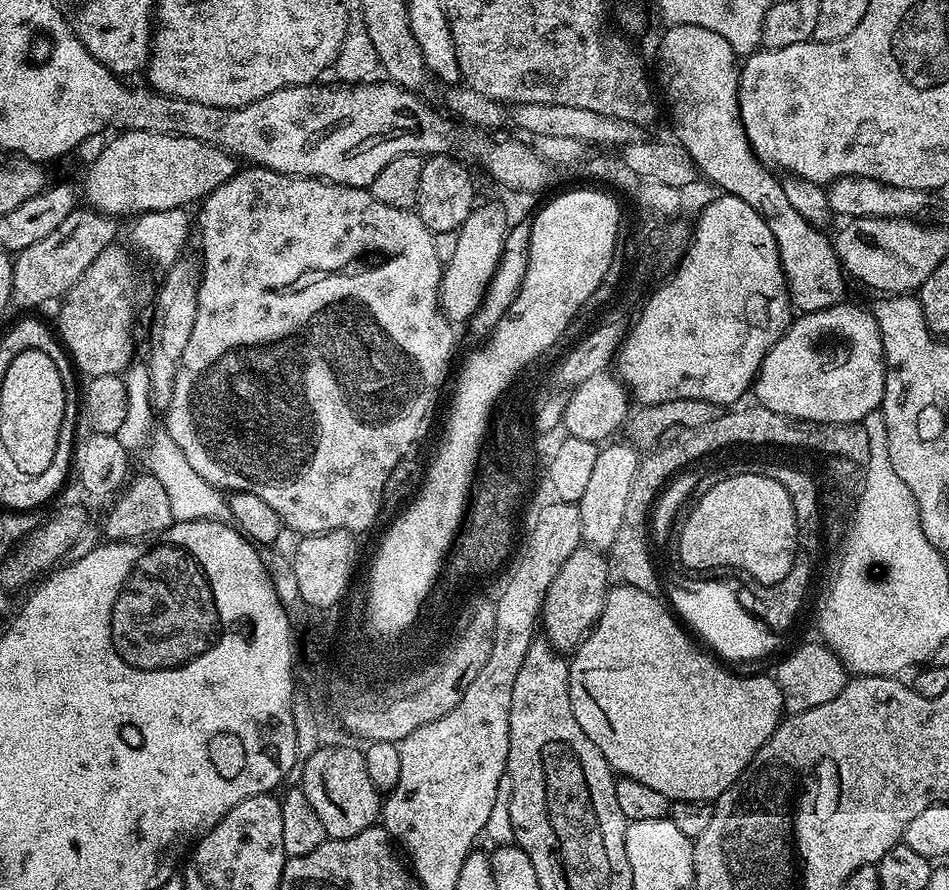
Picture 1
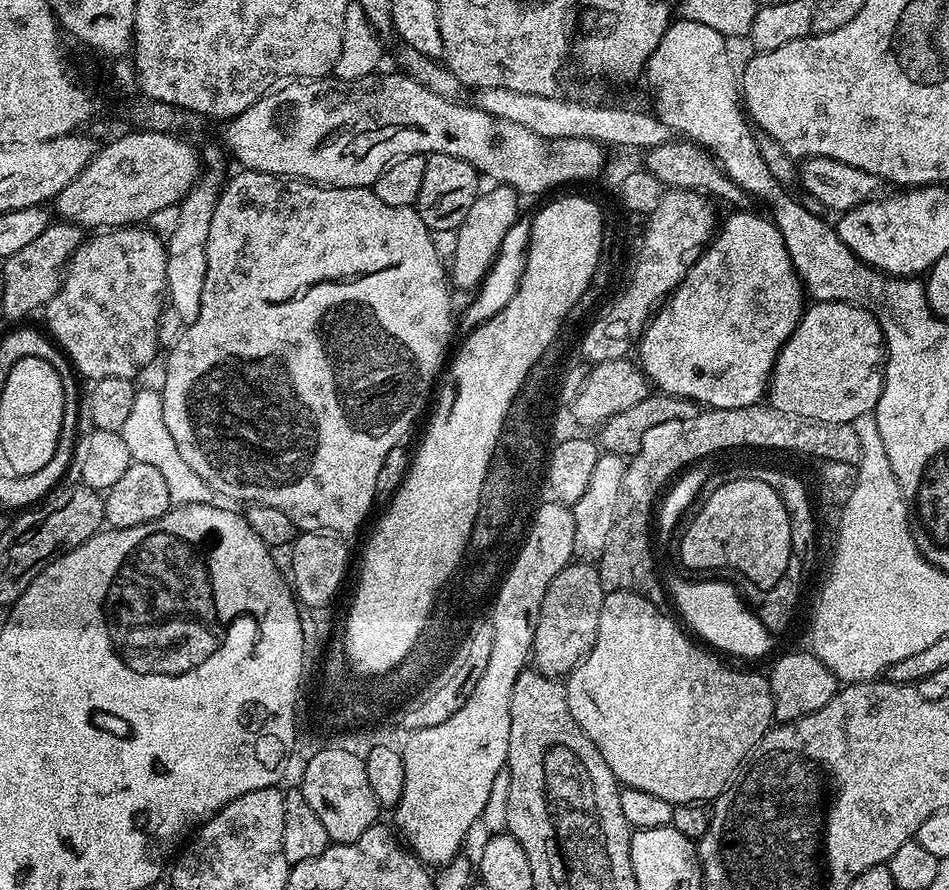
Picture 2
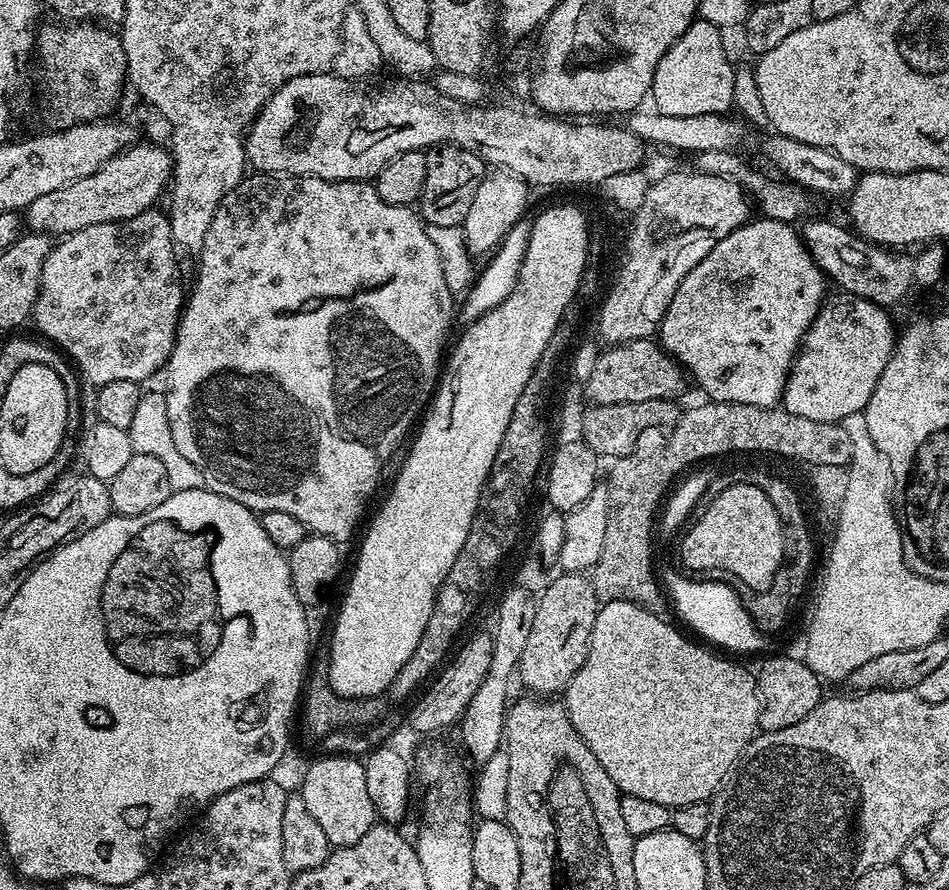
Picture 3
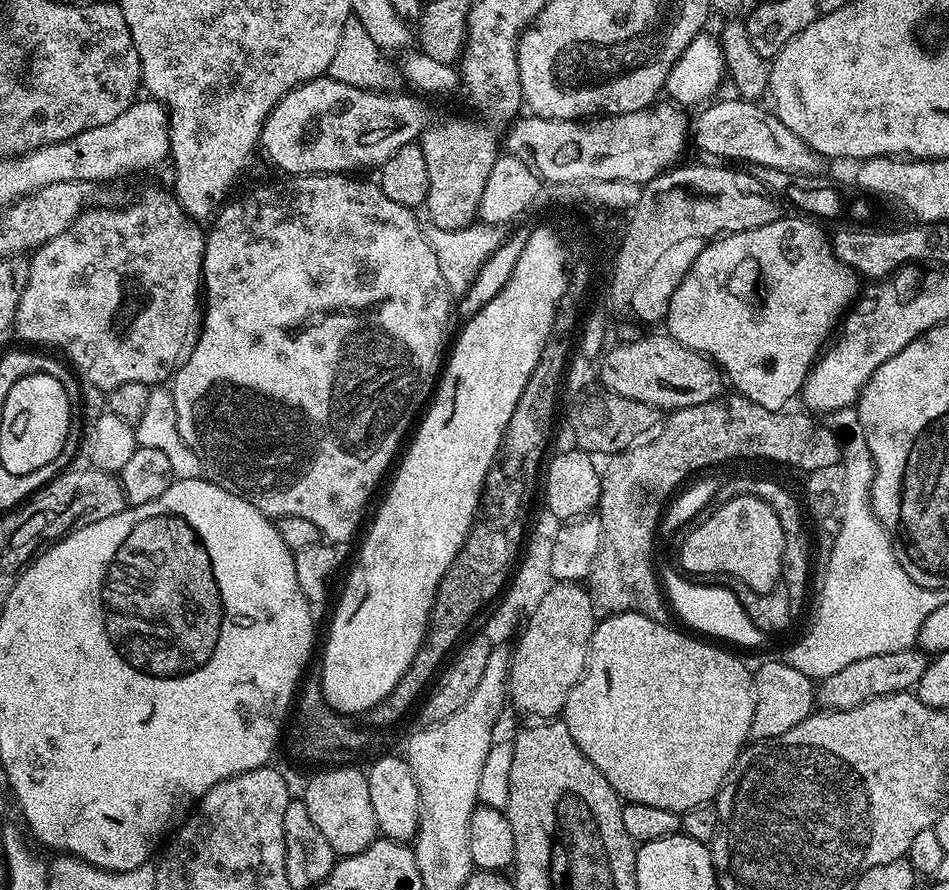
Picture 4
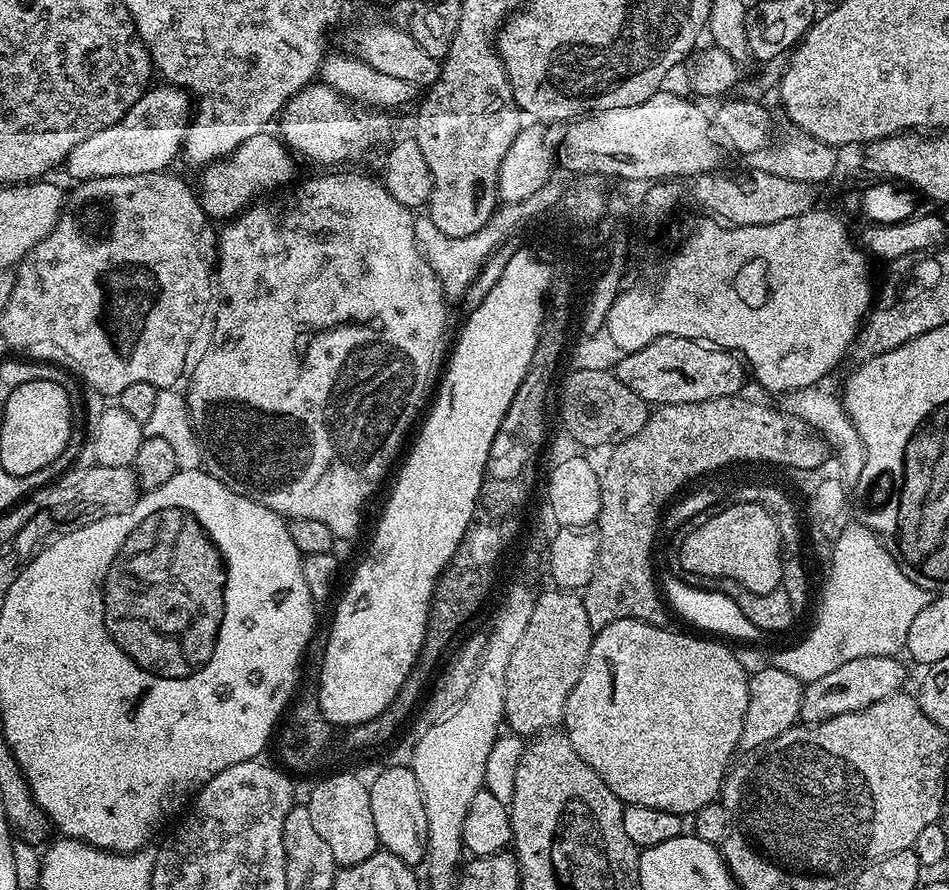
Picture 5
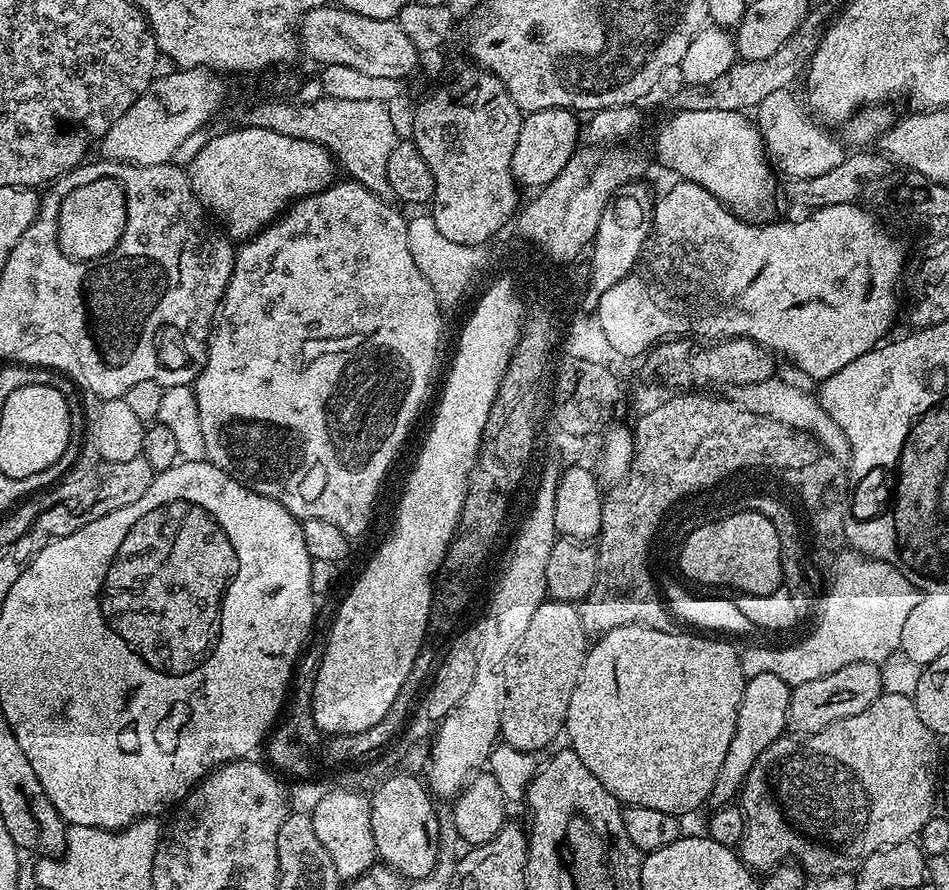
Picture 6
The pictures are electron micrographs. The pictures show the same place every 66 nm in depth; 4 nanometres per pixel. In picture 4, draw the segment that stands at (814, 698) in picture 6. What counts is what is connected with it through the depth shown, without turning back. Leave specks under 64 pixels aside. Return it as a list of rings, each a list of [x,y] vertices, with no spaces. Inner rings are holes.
[[[920,650],[874,654],[874,658],[858,658],[858,662],[850,662],[846,670],[838,670],[838,674],[830,674],[830,678],[819,681],[819,707],[834,712],[850,710],[879,696],[895,692],[912,692],[919,684],[922,674],[926,674],[929,663],[929,657]]]

